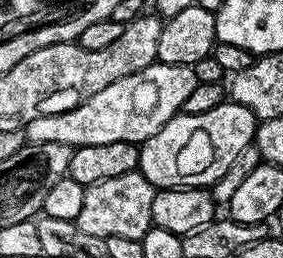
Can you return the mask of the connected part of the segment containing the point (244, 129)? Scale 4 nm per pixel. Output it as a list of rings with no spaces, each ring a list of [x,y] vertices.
[[[226,99],[221,105],[212,107],[200,115],[179,112],[156,135],[141,142],[138,151],[137,172],[148,179],[148,183],[159,189],[197,189],[213,186],[214,182],[232,167],[236,155],[244,151],[254,140],[256,118],[248,107],[237,105]]]

